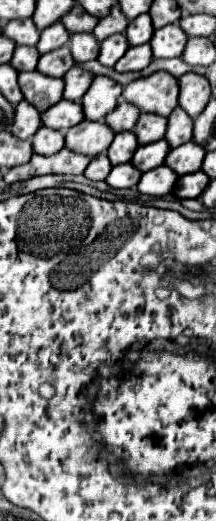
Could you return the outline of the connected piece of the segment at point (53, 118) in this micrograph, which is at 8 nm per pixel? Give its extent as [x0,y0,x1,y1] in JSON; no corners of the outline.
[42,100,84,130]

